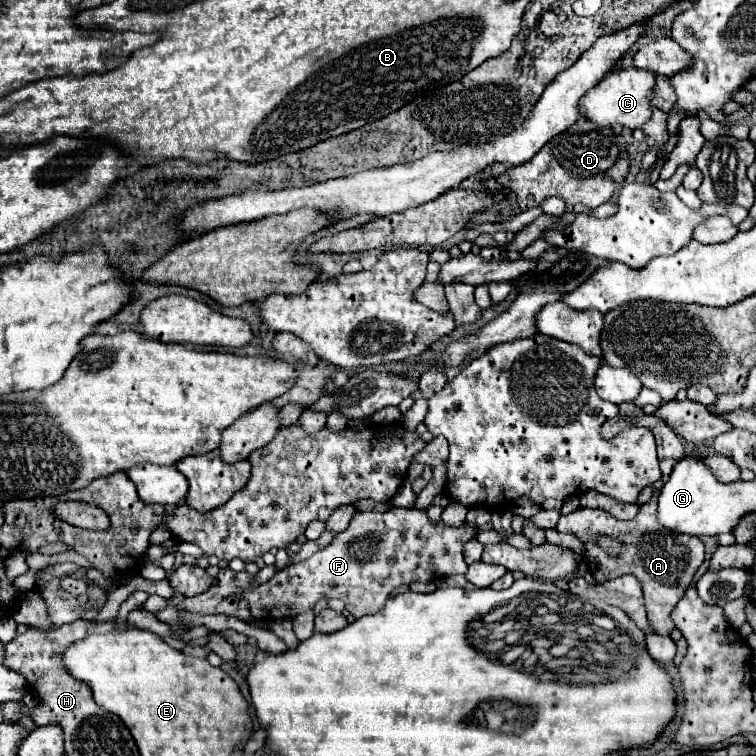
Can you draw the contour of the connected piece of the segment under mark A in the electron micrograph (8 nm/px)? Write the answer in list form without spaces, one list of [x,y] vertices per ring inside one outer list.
[[[654,491],[650,501],[640,505],[638,515],[628,521],[620,521],[602,509],[578,509],[570,515],[562,515],[556,529],[564,533],[574,533],[576,537],[594,537],[600,533],[616,535],[620,541],[624,541],[626,551],[618,557],[610,557],[592,541],[586,541],[584,547],[586,547],[586,557],[588,557],[588,569],[594,575],[596,583],[612,581],[618,575],[634,575],[642,585],[648,619],[654,631],[658,635],[670,635],[674,629],[674,623],[670,621],[670,611],[682,599],[682,595],[686,593],[686,589],[690,587],[694,579],[694,573],[704,563],[704,543],[698,537],[666,531],[666,527],[662,527],[656,521],[658,495],[660,491]]]

